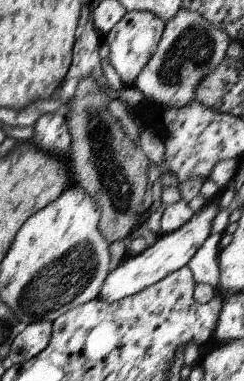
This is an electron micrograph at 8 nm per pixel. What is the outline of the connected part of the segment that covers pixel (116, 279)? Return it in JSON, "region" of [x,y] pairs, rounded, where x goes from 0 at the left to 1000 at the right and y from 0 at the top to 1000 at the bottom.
{"region":[[[902,509],[852,528],[828,549],[816,549],[758,588],[721,598],[697,614],[660,612],[631,643],[598,651],[566,669],[529,669],[475,703],[443,719],[402,780],[459,795],[496,787],[504,780],[549,774],[582,764],[594,753],[648,743],[684,722],[730,711],[766,696],[770,685],[803,669],[803,659],[828,648],[828,638],[861,622],[869,606],[869,580],[902,559]]]}

